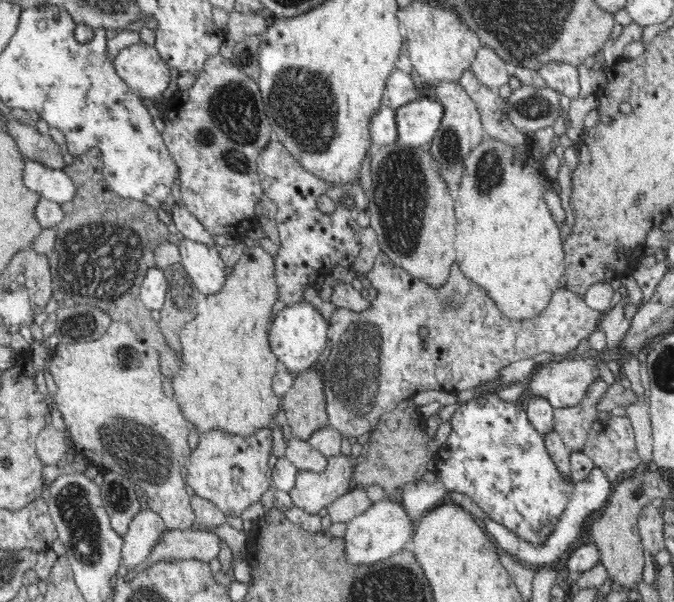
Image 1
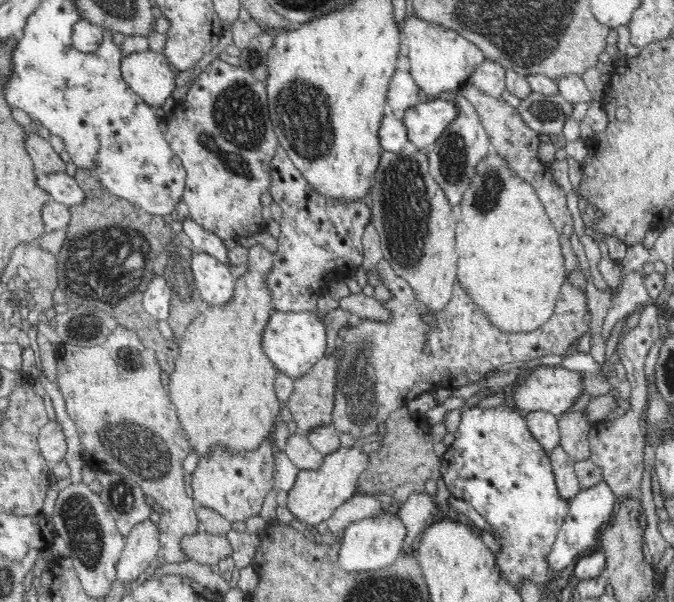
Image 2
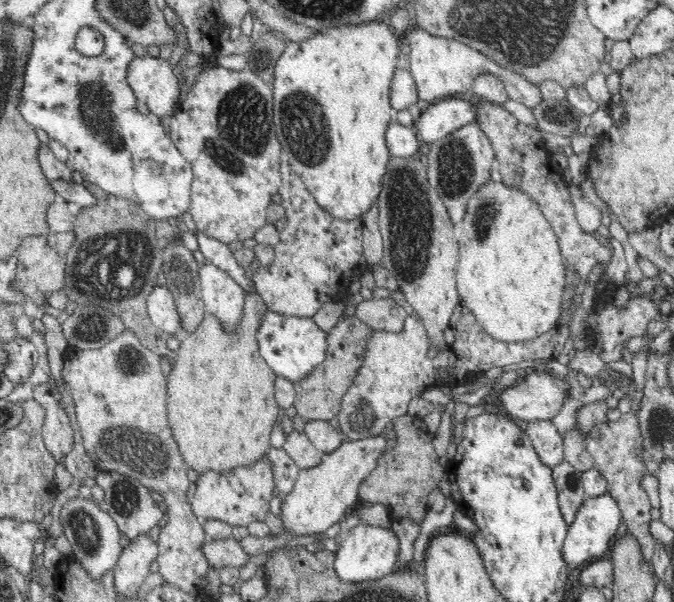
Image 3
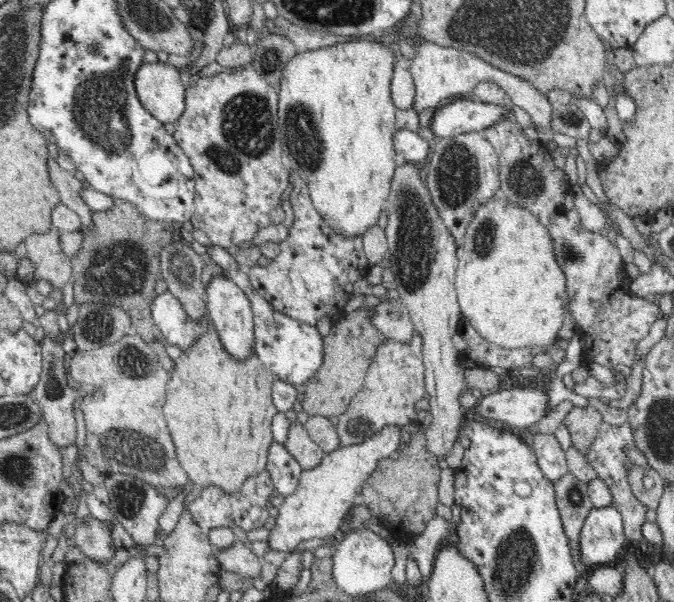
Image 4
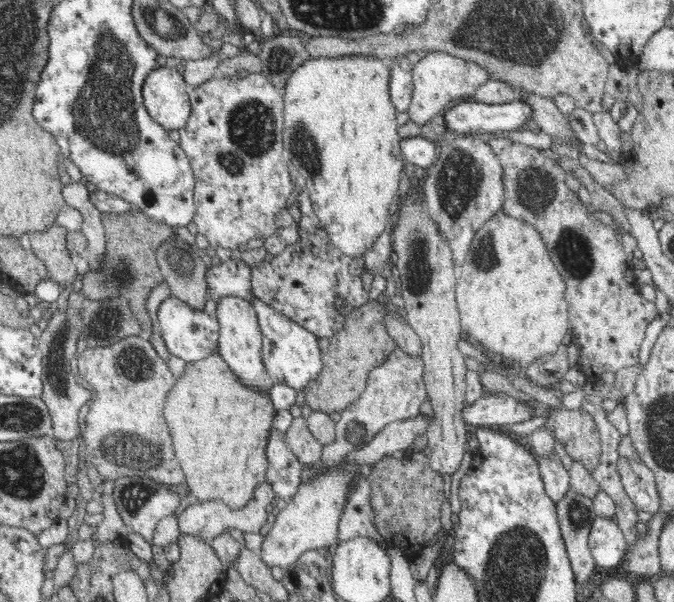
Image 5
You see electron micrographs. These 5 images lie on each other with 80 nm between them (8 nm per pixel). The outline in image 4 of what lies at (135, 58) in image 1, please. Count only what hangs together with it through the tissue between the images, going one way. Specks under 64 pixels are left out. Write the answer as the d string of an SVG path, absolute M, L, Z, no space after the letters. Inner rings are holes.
M143 63L135 77L144 108L163 124L174 124L184 112L185 92L179 71L169 63Z

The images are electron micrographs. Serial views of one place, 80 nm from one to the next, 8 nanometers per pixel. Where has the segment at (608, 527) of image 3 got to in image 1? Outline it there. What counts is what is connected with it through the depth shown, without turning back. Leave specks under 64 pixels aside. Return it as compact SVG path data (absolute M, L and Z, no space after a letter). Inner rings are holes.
M594 466L590 472L590 478L583 480L583 482L574 482L574 492L572 492L572 498L568 502L566 511L563 513L559 524L554 528L554 532L550 534L548 541L540 547L530 545L530 543L518 538L506 527L493 522L491 519L481 520L479 524L483 526L484 532L493 540L494 544L503 549L510 558L515 556L521 562L532 567L545 566L550 568L550 566L558 564L560 560L564 560L568 556L568 550L576 549L585 540L586 526L589 526L589 523L599 513L602 513L608 505L613 490L608 476L597 466Z

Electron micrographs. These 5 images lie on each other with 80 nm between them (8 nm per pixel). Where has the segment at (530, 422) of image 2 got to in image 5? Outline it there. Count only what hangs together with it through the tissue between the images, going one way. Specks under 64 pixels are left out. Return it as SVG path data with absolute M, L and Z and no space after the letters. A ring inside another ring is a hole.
M550 455L545 459L539 457L539 471L546 493L554 504L558 505L569 492L569 472L564 469L558 455Z

